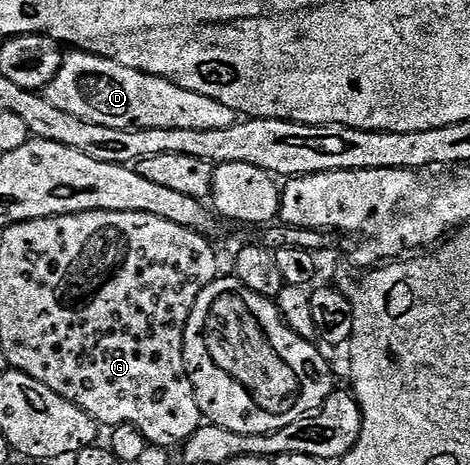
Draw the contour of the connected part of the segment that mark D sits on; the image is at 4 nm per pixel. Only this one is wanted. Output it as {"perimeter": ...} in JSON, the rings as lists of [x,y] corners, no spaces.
{"perimeter":[[[71,50],[63,54],[60,73],[46,86],[46,99],[56,105],[56,109],[64,109],[64,113],[72,113],[72,117],[80,117],[84,121],[92,121],[92,125],[108,125],[108,129],[228,129],[236,122],[236,113],[228,109],[228,105],[220,105],[220,101],[212,101],[212,97],[204,97],[204,93],[192,93],[188,89],[180,89],[167,79],[149,75],[136,69],[128,69],[111,59],[99,55],[91,55],[89,51]]]}

